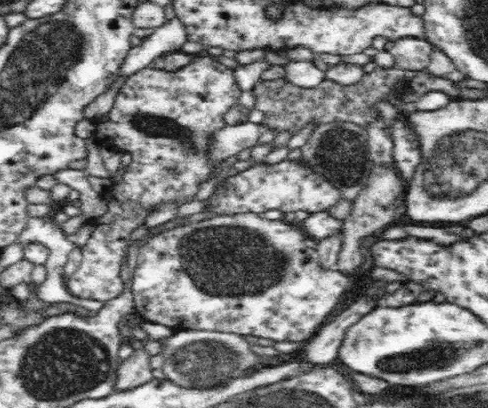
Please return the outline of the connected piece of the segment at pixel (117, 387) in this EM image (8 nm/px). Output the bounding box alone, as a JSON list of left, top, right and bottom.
[114,345,154,392]

